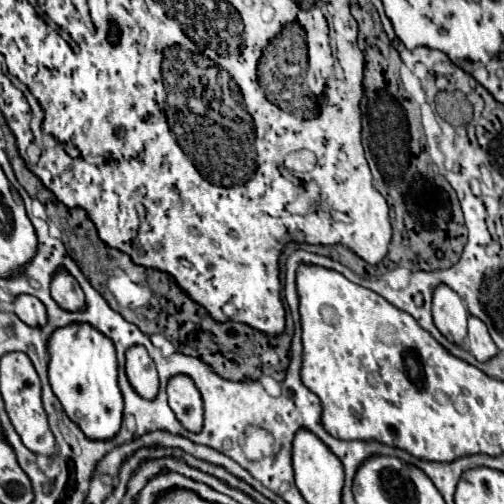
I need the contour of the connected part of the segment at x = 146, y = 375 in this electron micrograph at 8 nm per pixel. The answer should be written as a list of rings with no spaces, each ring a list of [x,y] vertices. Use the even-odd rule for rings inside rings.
[[[136,345],[126,351],[126,375],[130,385],[142,399],[154,399],[158,395],[158,373],[154,361],[148,357],[146,349]]]

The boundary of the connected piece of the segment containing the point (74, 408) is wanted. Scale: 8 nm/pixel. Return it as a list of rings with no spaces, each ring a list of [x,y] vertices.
[[[68,325],[54,331],[48,343],[48,377],[54,395],[60,399],[66,415],[78,423],[82,433],[94,441],[110,441],[118,435],[122,423],[122,393],[118,387],[116,351],[108,337],[90,325]]]

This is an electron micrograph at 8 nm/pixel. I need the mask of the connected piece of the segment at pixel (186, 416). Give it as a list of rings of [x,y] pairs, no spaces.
[[[186,375],[172,377],[168,383],[168,401],[176,415],[176,419],[192,433],[202,431],[204,411],[202,411],[202,397],[194,387],[192,379]]]

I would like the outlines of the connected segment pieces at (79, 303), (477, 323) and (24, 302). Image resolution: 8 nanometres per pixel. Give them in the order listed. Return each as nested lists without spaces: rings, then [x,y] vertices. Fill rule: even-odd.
[[[60,271],[52,279],[52,299],[60,307],[66,307],[66,311],[84,311],[86,309],[84,291],[80,289],[78,281],[72,275],[68,275],[66,271]]]
[[[476,317],[468,319],[468,349],[476,357],[476,361],[486,361],[498,355],[498,347],[488,335],[486,325]]]
[[[32,295],[16,297],[14,299],[14,313],[28,327],[42,327],[42,323],[46,323],[46,309],[44,309],[44,305]]]

